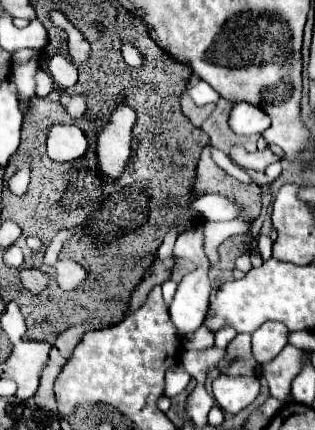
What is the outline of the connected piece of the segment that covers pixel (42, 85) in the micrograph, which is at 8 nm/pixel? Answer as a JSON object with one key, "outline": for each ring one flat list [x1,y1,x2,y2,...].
{"outline":[[36,74,36,83,36,96,38,97,45,97,54,90,53,80,48,74]]}

